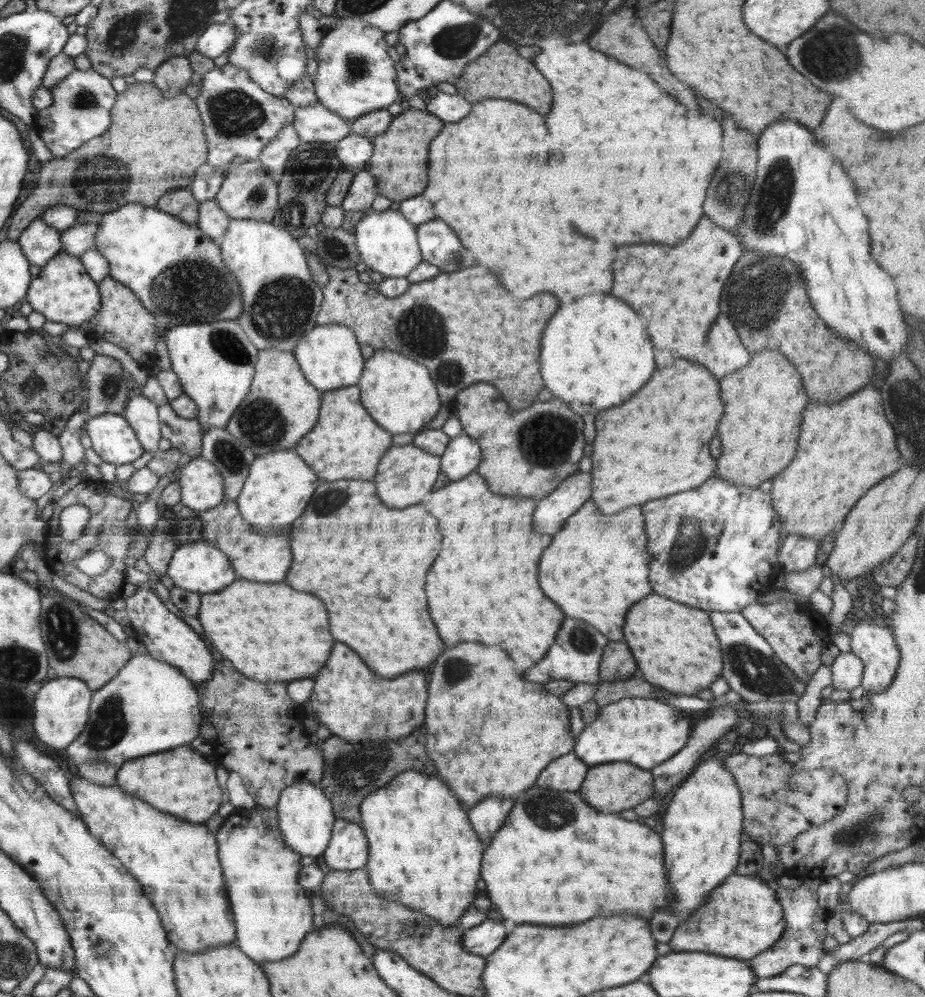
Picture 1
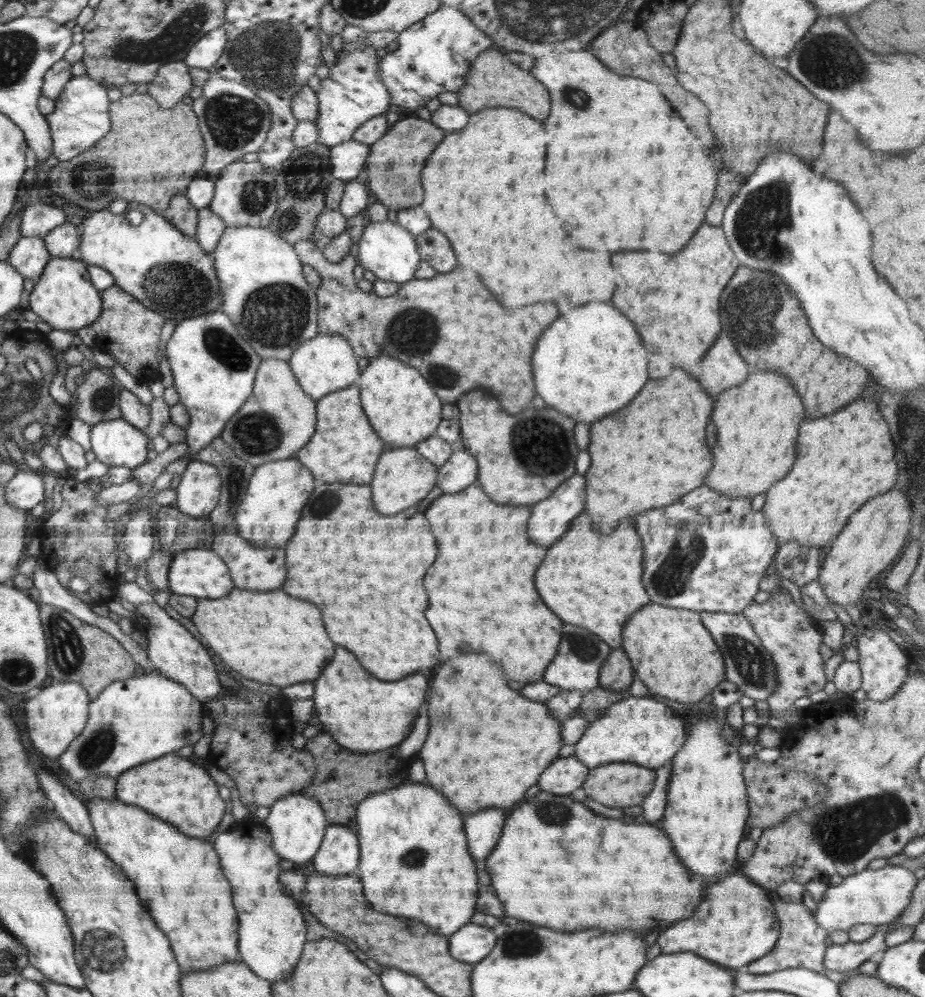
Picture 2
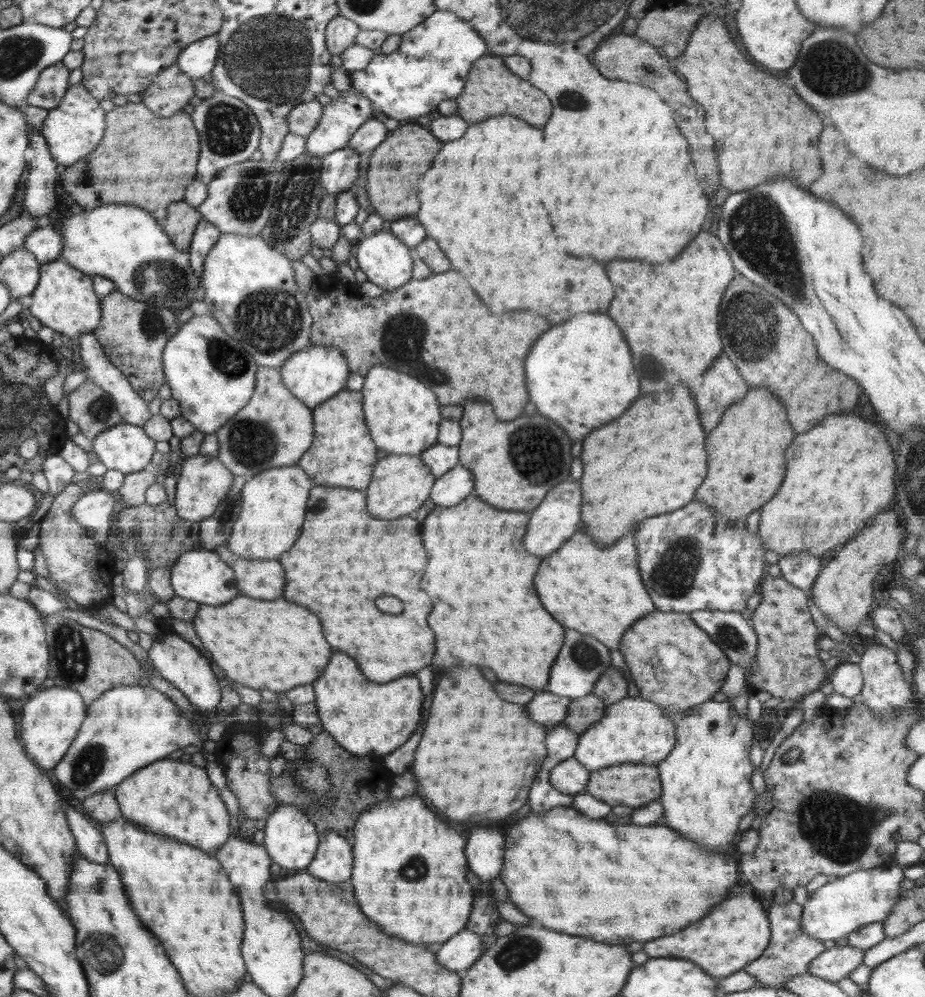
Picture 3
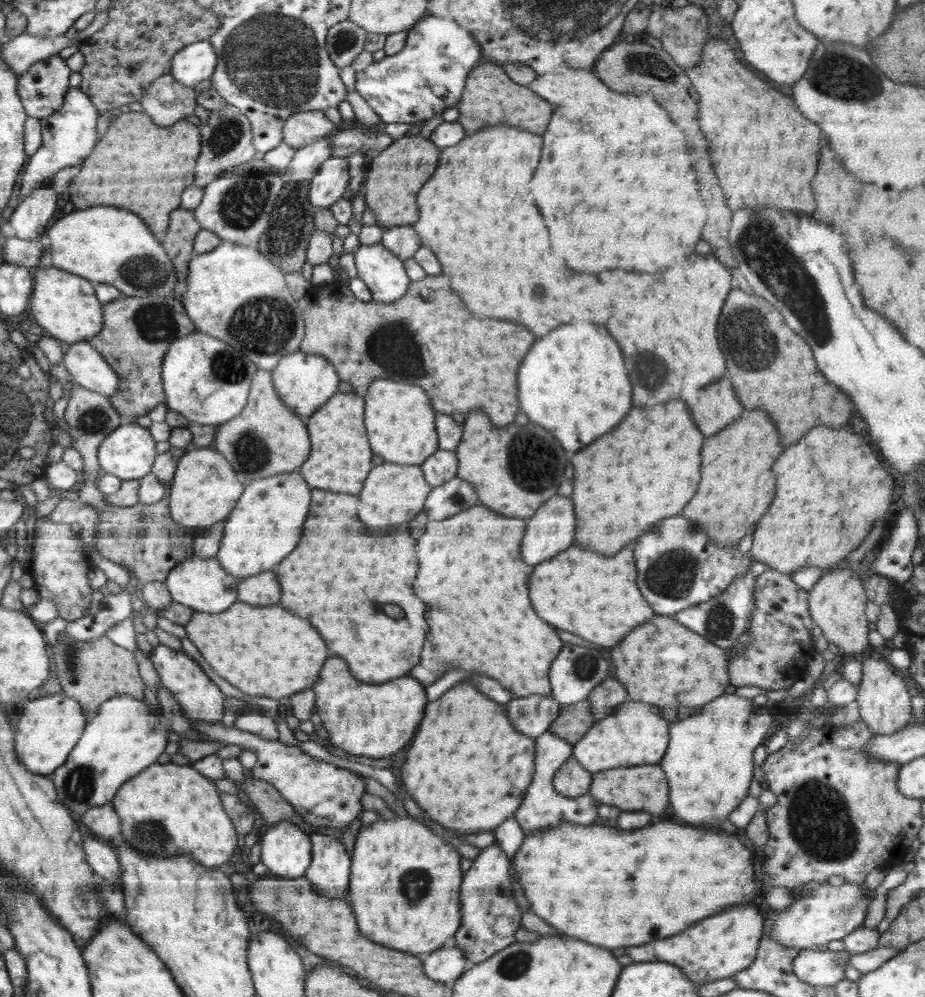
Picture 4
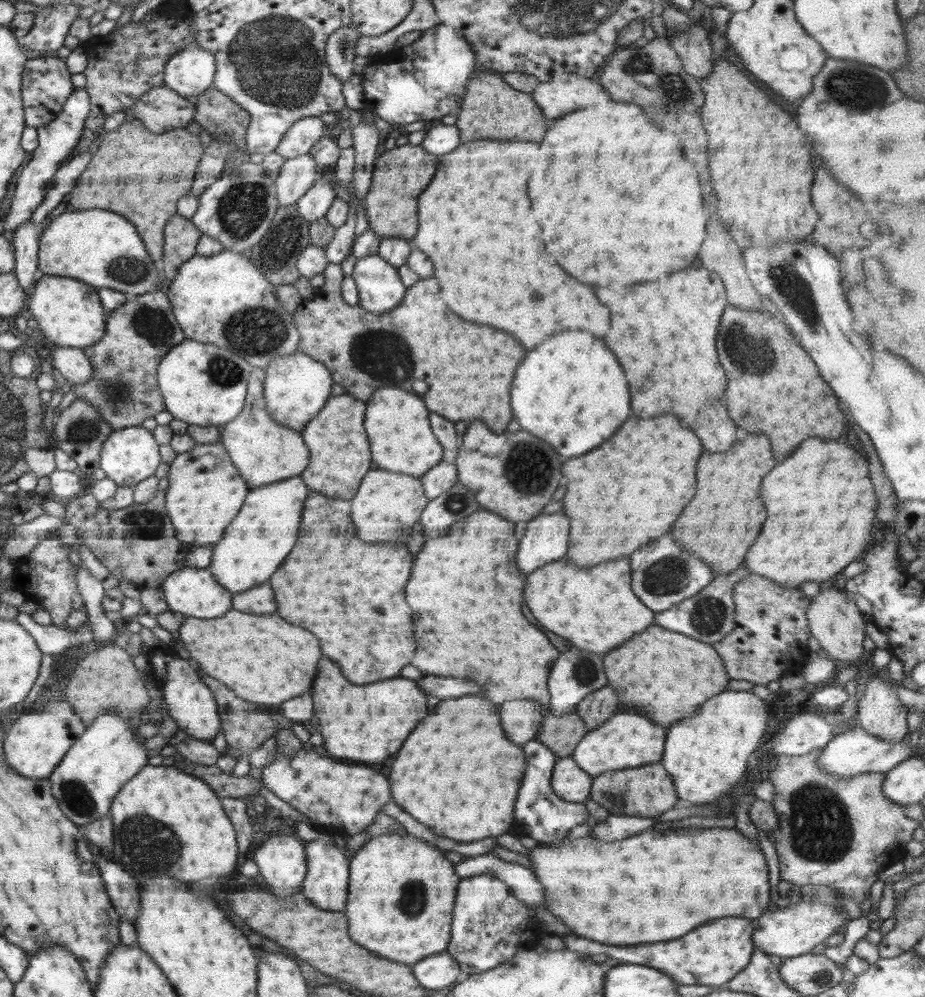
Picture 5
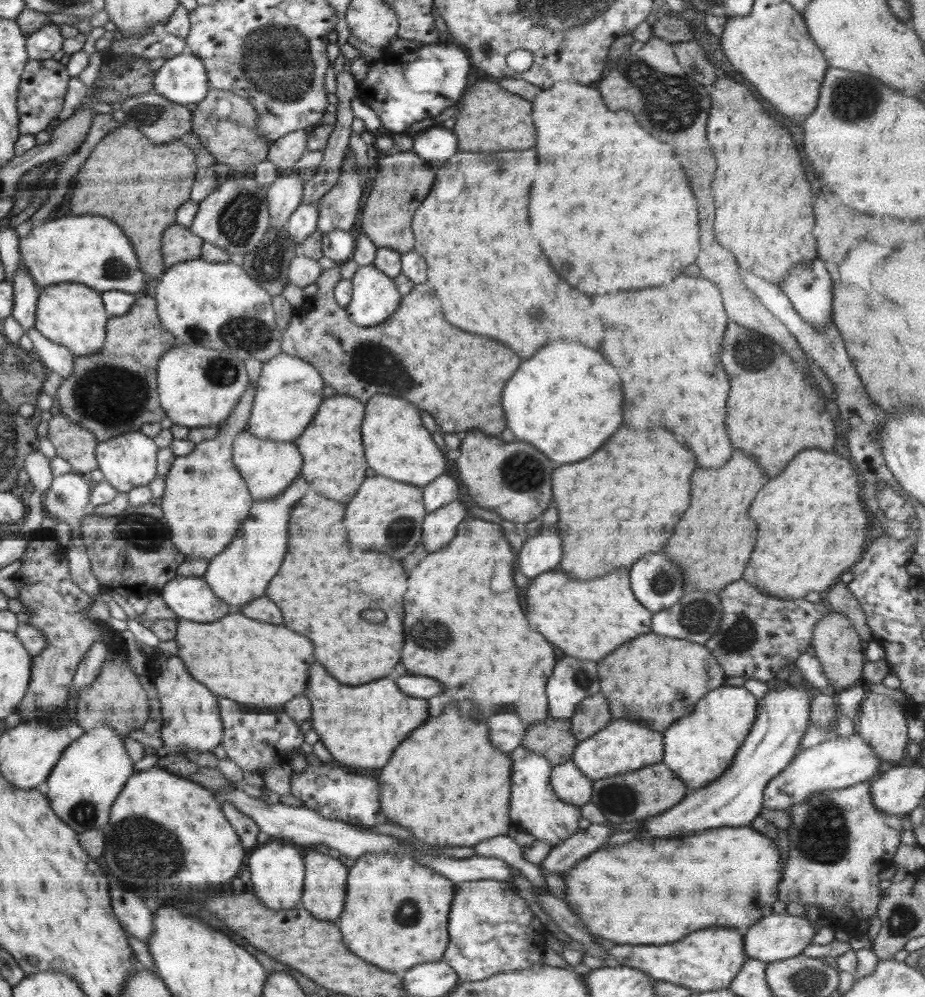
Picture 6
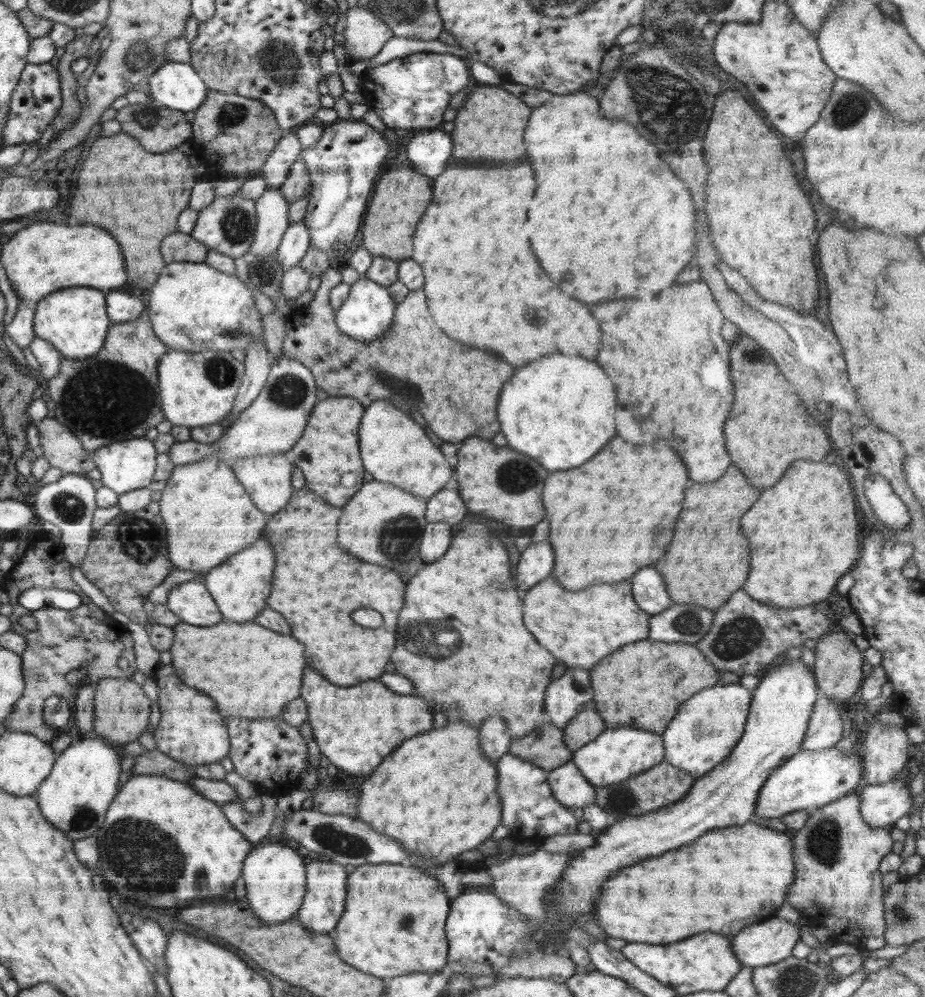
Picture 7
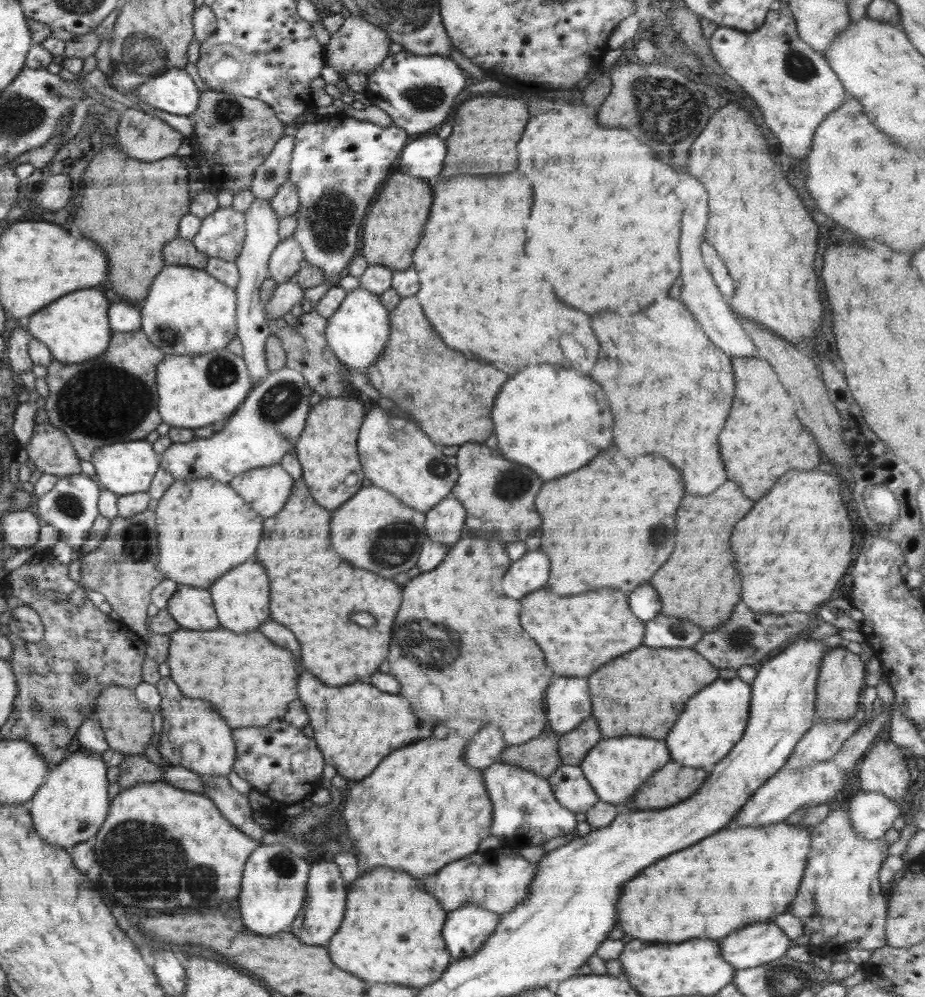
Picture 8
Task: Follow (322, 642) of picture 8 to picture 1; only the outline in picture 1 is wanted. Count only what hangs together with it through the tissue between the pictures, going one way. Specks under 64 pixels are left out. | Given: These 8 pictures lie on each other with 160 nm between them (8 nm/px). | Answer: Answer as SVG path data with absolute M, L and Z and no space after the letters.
M346 478L325 481L316 487L313 496L305 508L306 512L291 524L288 532L294 566L290 566L283 582L294 590L308 590L310 594L322 598L328 610L332 636L338 642L348 644L358 656L362 656L366 666L370 666L376 674L382 674L382 678L396 678L434 662L446 646L428 616L424 580L428 568L440 552L442 536L438 534L438 520L428 514L424 501L404 510L386 508L378 498L376 485L368 480Z

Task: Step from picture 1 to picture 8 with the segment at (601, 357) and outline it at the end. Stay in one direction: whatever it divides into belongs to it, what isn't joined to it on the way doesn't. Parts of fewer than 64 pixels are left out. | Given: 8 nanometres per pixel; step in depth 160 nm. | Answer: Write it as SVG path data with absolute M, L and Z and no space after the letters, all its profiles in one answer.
M542 364L526 368L510 378L492 408L498 451L508 460L530 466L542 482L570 474L586 466L612 444L612 414L604 390L574 370Z

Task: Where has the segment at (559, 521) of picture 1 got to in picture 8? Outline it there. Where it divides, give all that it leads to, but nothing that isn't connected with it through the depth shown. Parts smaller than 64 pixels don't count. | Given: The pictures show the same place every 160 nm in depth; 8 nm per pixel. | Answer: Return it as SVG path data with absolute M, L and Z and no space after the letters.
M534 550L524 554L508 568L508 574L502 578L502 594L518 600L534 590L540 590L548 581L548 570L550 562L544 552Z

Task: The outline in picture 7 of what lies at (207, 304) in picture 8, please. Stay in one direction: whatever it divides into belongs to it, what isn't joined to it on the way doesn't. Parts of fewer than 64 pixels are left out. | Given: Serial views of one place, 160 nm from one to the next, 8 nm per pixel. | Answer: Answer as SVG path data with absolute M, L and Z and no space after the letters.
M177 262L167 264L162 270L161 276L157 278L157 282L153 285L153 288L144 296L144 299L150 322L153 325L154 334L170 349L185 350L193 353L199 353L201 351L232 351L236 348L247 350L254 341L262 341L265 346L265 340L263 340L263 316L259 313L258 309L256 309L252 289L246 287L246 285L242 283L242 280L235 274L220 272L212 268L212 266L208 266L205 262Z

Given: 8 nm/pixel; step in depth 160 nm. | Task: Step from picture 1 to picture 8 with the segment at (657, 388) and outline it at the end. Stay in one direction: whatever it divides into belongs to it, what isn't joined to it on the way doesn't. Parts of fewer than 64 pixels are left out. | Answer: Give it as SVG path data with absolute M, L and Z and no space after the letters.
M616 446L582 470L544 484L536 496L536 510L542 516L540 550L550 558L548 588L564 597L598 588L616 588L629 596L670 558L676 528L674 518L664 516L676 516L682 496L684 480L664 458L628 460Z

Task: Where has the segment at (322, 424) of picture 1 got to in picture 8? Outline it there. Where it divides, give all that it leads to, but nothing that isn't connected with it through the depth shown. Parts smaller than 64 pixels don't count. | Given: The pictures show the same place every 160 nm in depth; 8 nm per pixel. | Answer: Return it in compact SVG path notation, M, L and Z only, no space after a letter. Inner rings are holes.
M342 396L323 399L308 413L306 426L294 447L301 464L301 479L322 508L334 510L362 488L362 466L356 446L367 411L368 402L364 398ZM350 474L358 474L358 484L344 485Z

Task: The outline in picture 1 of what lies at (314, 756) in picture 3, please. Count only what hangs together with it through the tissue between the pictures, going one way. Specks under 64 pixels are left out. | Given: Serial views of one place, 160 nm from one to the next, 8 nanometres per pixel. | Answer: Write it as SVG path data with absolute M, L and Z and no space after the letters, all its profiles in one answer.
M416 728L410 736L402 740L386 740L370 736L358 744L350 744L342 738L332 735L320 740L318 747L323 754L323 777L319 782L322 792L331 799L334 816L340 820L348 820L361 824L360 805L369 795L386 786L397 774L404 770L418 770L424 774L436 774L436 768L430 764L426 756L426 728Z

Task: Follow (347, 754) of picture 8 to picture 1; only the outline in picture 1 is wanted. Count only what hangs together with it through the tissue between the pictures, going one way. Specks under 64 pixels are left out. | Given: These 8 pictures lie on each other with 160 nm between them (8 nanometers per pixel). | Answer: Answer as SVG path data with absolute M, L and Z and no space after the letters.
M338 642L332 648L326 666L318 672L314 682L316 686L313 686L312 697L307 703L309 712L332 735L352 744L368 740L370 736L398 740L424 722L424 706L428 698L424 674L412 672L394 680L378 678L346 644Z

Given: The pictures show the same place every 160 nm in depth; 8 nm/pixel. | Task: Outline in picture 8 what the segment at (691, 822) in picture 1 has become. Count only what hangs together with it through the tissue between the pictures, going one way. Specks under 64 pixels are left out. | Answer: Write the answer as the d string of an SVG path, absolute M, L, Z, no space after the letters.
M716 679L686 704L682 716L666 738L672 760L711 771L742 738L748 719L751 684L741 679Z

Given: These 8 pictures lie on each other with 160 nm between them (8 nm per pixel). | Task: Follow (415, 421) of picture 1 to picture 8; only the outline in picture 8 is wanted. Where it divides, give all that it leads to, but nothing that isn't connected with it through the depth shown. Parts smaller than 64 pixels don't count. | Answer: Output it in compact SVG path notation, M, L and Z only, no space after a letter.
M368 403L357 446L366 478L418 512L427 513L450 495L459 477L455 456L444 455L414 422L390 416L378 406L372 408L372 403Z

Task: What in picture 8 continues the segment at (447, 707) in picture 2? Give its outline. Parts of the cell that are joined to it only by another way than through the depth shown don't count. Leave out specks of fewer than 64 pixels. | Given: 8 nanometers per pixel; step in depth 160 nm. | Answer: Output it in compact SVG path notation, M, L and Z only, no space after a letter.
M450 734L444 740L422 740L400 748L386 756L368 778L359 780L350 788L342 816L348 836L354 843L357 864L364 864L364 870L388 866L394 870L404 870L414 878L424 878L438 872L449 862L476 853L482 840L489 840L491 834L488 826L492 824L493 804L484 790L482 770L464 764L462 752L466 742L468 738Z

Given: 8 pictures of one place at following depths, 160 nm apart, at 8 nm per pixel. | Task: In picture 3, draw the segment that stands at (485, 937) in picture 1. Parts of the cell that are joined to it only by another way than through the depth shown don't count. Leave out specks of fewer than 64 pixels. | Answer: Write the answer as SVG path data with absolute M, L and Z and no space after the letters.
M464 928L450 937L435 950L436 960L446 970L458 972L461 976L480 958L483 940L479 934Z

